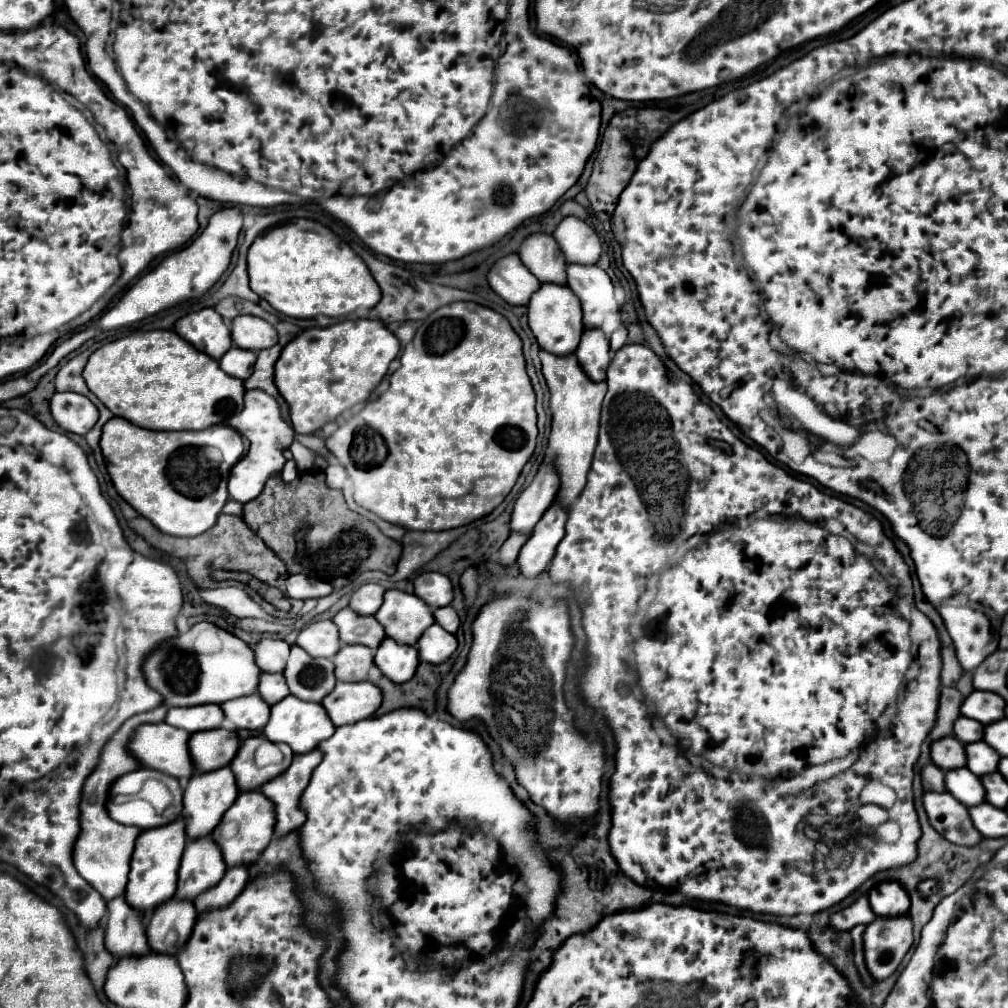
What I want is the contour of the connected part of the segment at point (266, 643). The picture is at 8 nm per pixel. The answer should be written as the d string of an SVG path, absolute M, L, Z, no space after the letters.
M261 639L255 651L255 663L265 673L281 673L289 659L289 645L281 639Z

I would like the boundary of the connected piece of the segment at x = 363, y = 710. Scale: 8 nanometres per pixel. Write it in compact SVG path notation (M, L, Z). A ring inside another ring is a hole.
M371 681L337 683L335 691L331 691L321 705L327 709L333 725L341 727L371 717L379 709L381 699L381 689Z

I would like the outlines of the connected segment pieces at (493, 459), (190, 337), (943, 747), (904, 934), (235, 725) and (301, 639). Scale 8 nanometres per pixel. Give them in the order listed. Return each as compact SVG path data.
M451 303L441 309L437 309L433 315L429 315L423 325L417 329L411 343L405 345L401 353L401 367L391 375L391 385L387 393L383 393L377 401L369 403L363 411L353 415L347 423L343 423L329 439L327 449L337 457L337 461L347 469L353 487L355 487L355 503L381 519L399 525L403 529L413 531L445 531L455 529L459 525L467 525L475 519L481 519L489 515L505 495L515 485L521 469L529 461L529 457L535 451L535 439L537 439L537 413L535 413L535 391L531 387L529 375L525 371L525 359L521 353L521 339L513 331L511 323L497 311L477 305L477 303Z
M201 309L181 317L175 323L175 333L217 361L231 349L229 327L215 309Z
M951 737L951 739L939 739L939 741L935 741L931 745L931 759L943 771L961 769L961 767L967 765L965 745L959 743L955 737Z
M909 915L899 919L875 919L871 925L867 925L863 935L865 965L869 973L877 981L891 977L901 965L911 943L913 931Z
M259 693L239 697L235 701L223 703L225 723L223 727L231 729L263 729L269 721L271 707L259 697Z
M321 619L307 625L299 633L297 645L305 649L311 657L327 657L327 659L335 657L335 653L341 649L337 627L329 619Z

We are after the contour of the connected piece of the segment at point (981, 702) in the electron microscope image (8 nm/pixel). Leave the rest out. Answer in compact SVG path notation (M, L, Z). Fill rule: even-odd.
M973 691L961 707L961 713L969 719L975 719L983 725L995 723L1005 717L1005 701L999 695L993 695L991 691Z

